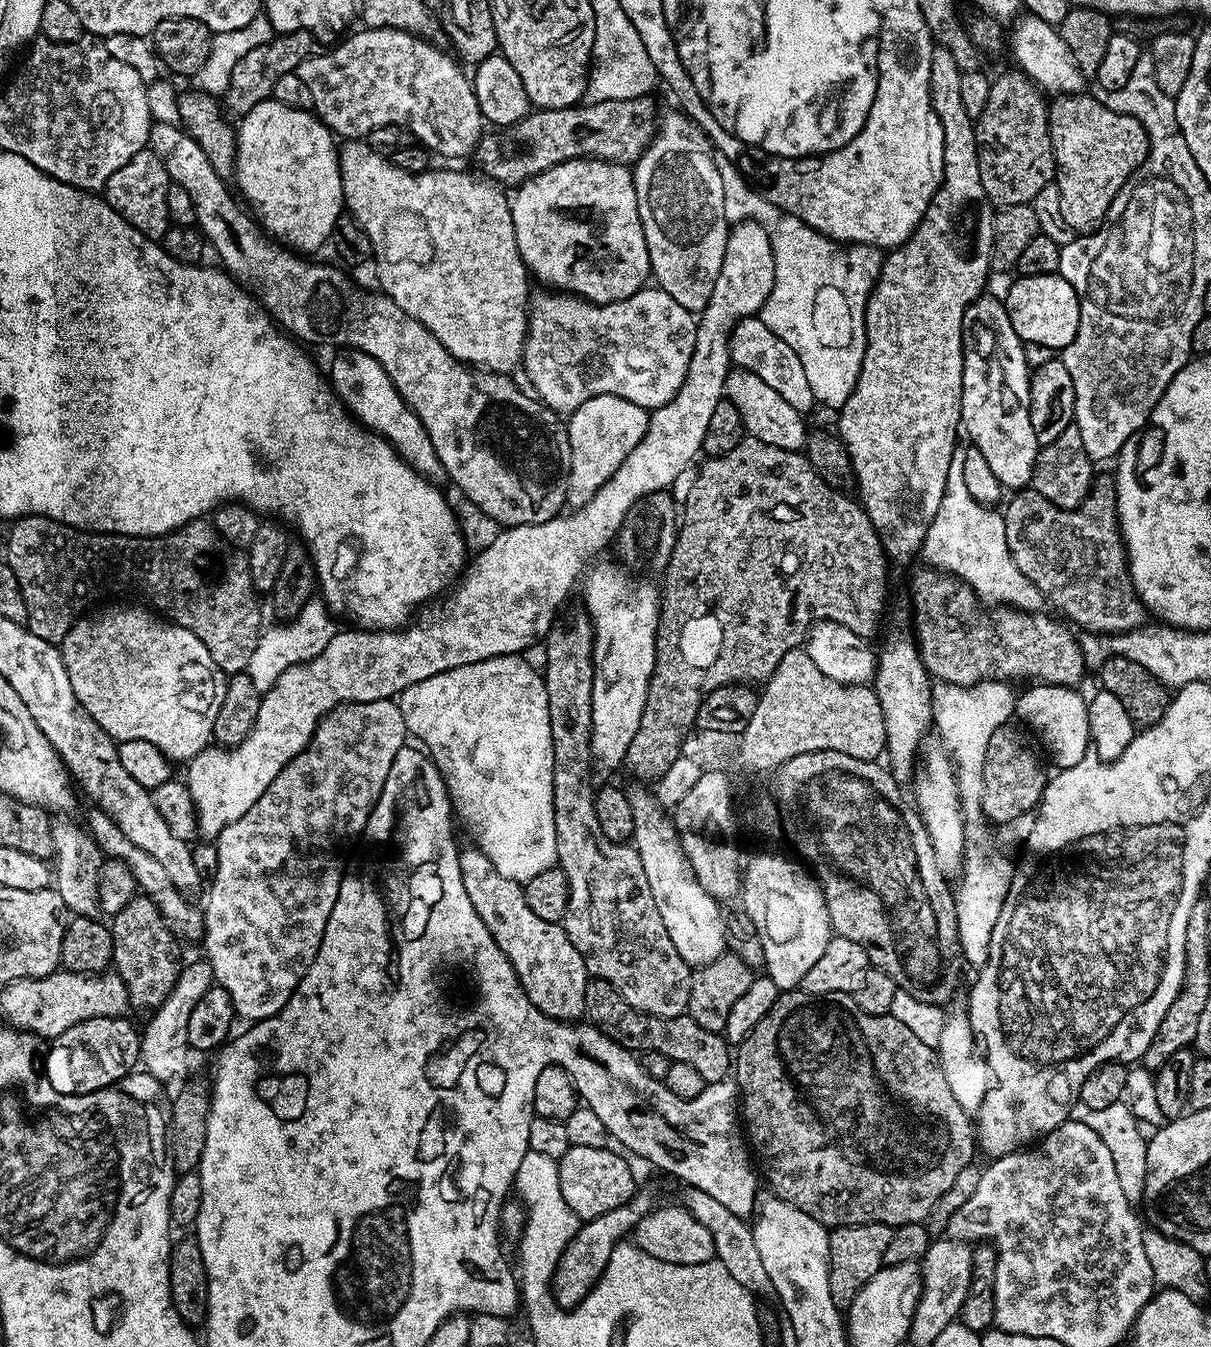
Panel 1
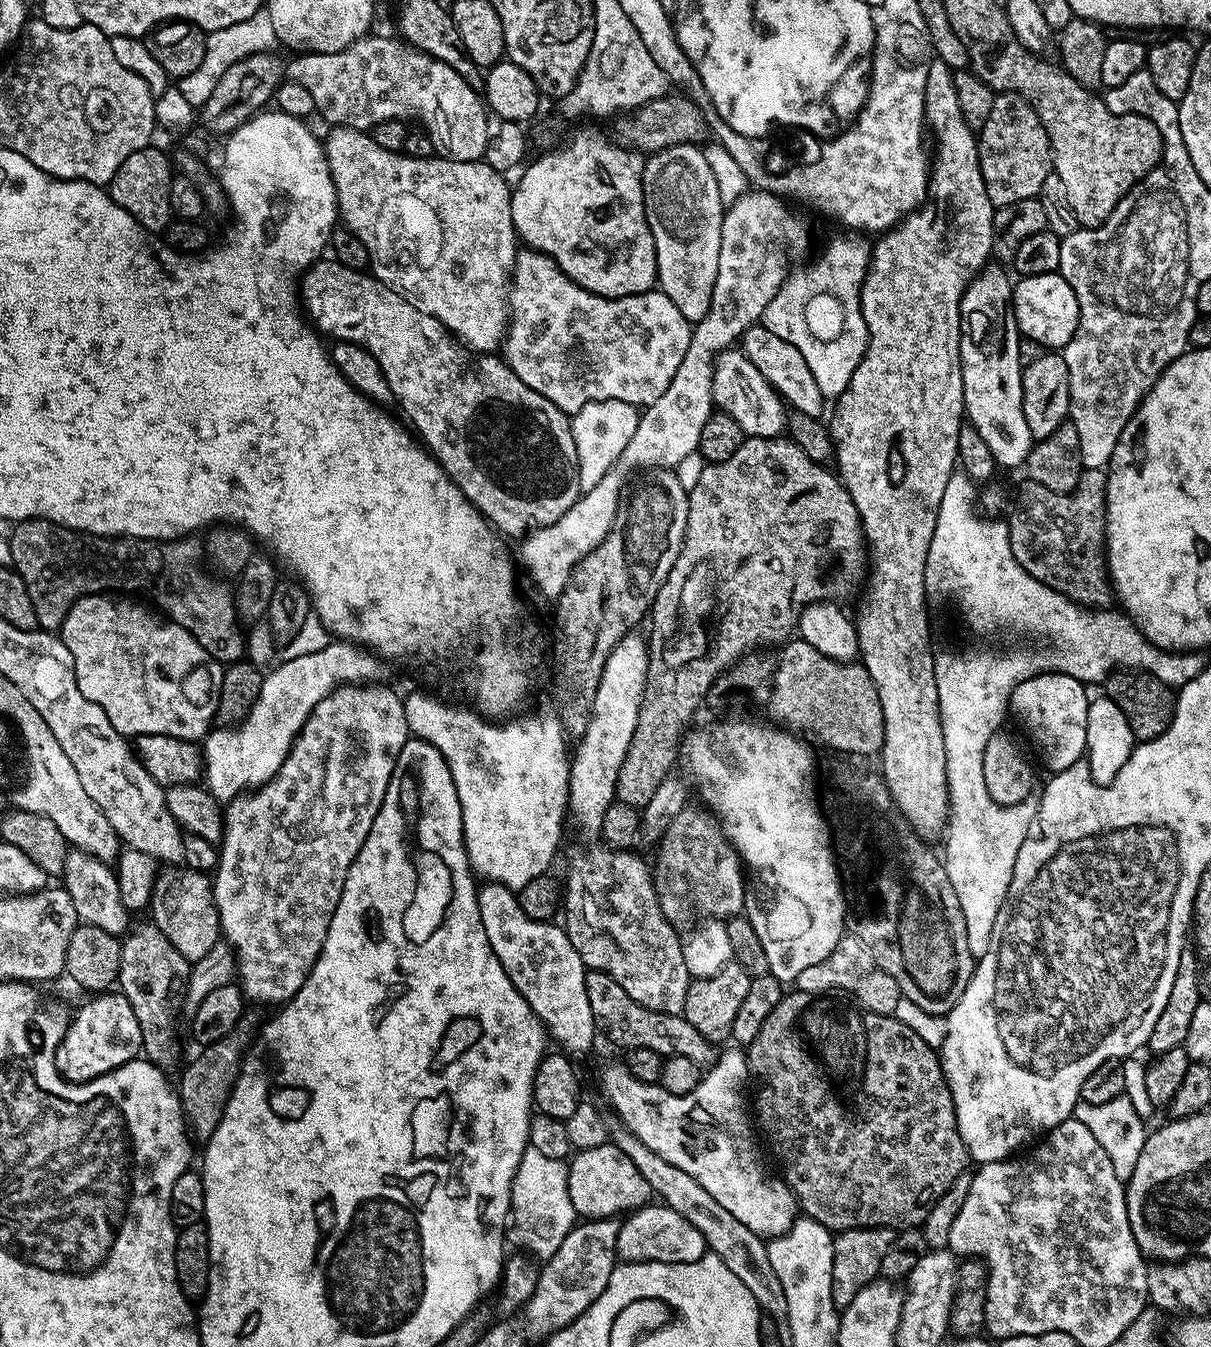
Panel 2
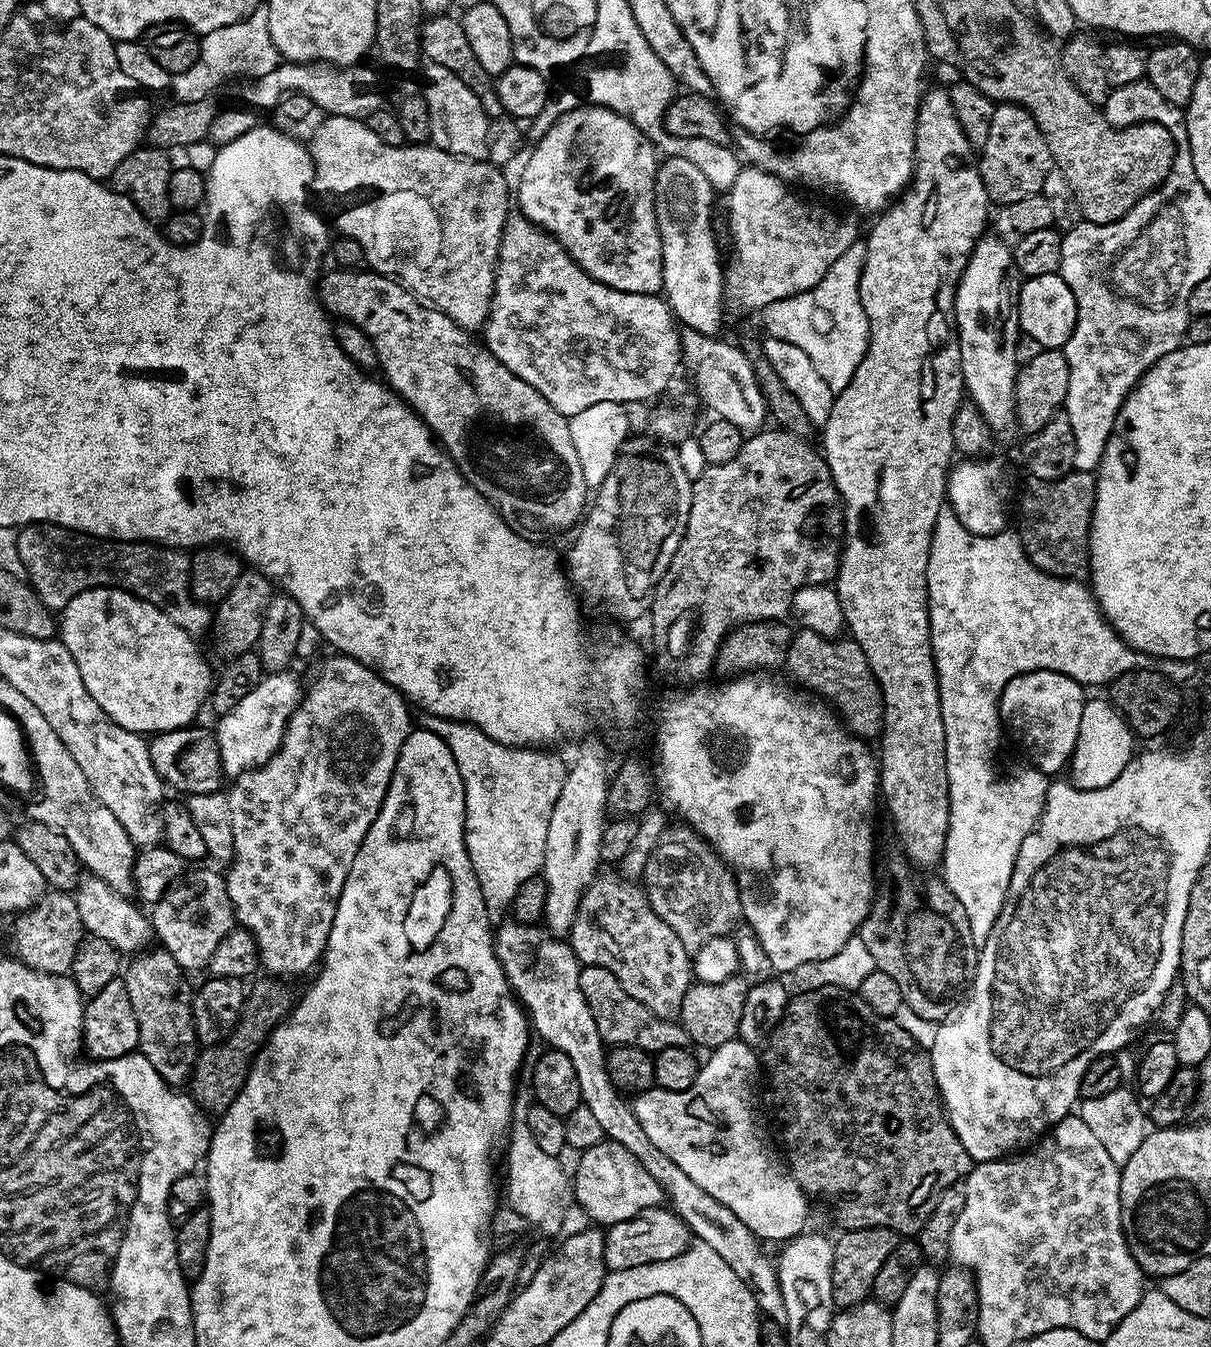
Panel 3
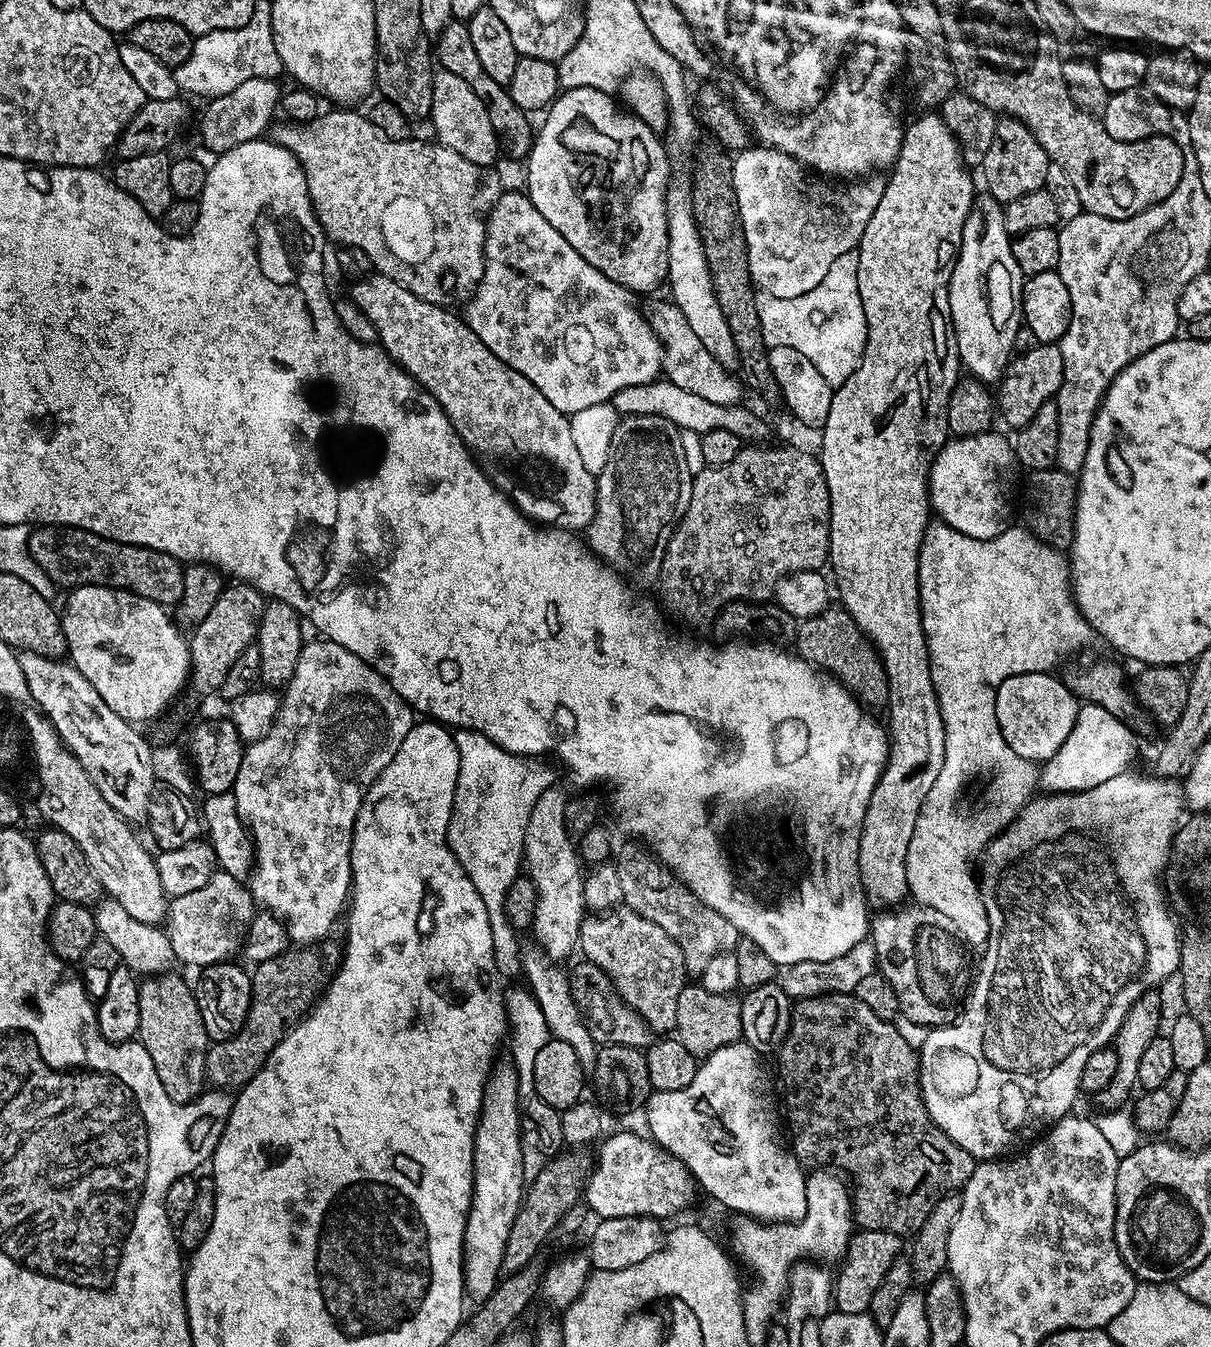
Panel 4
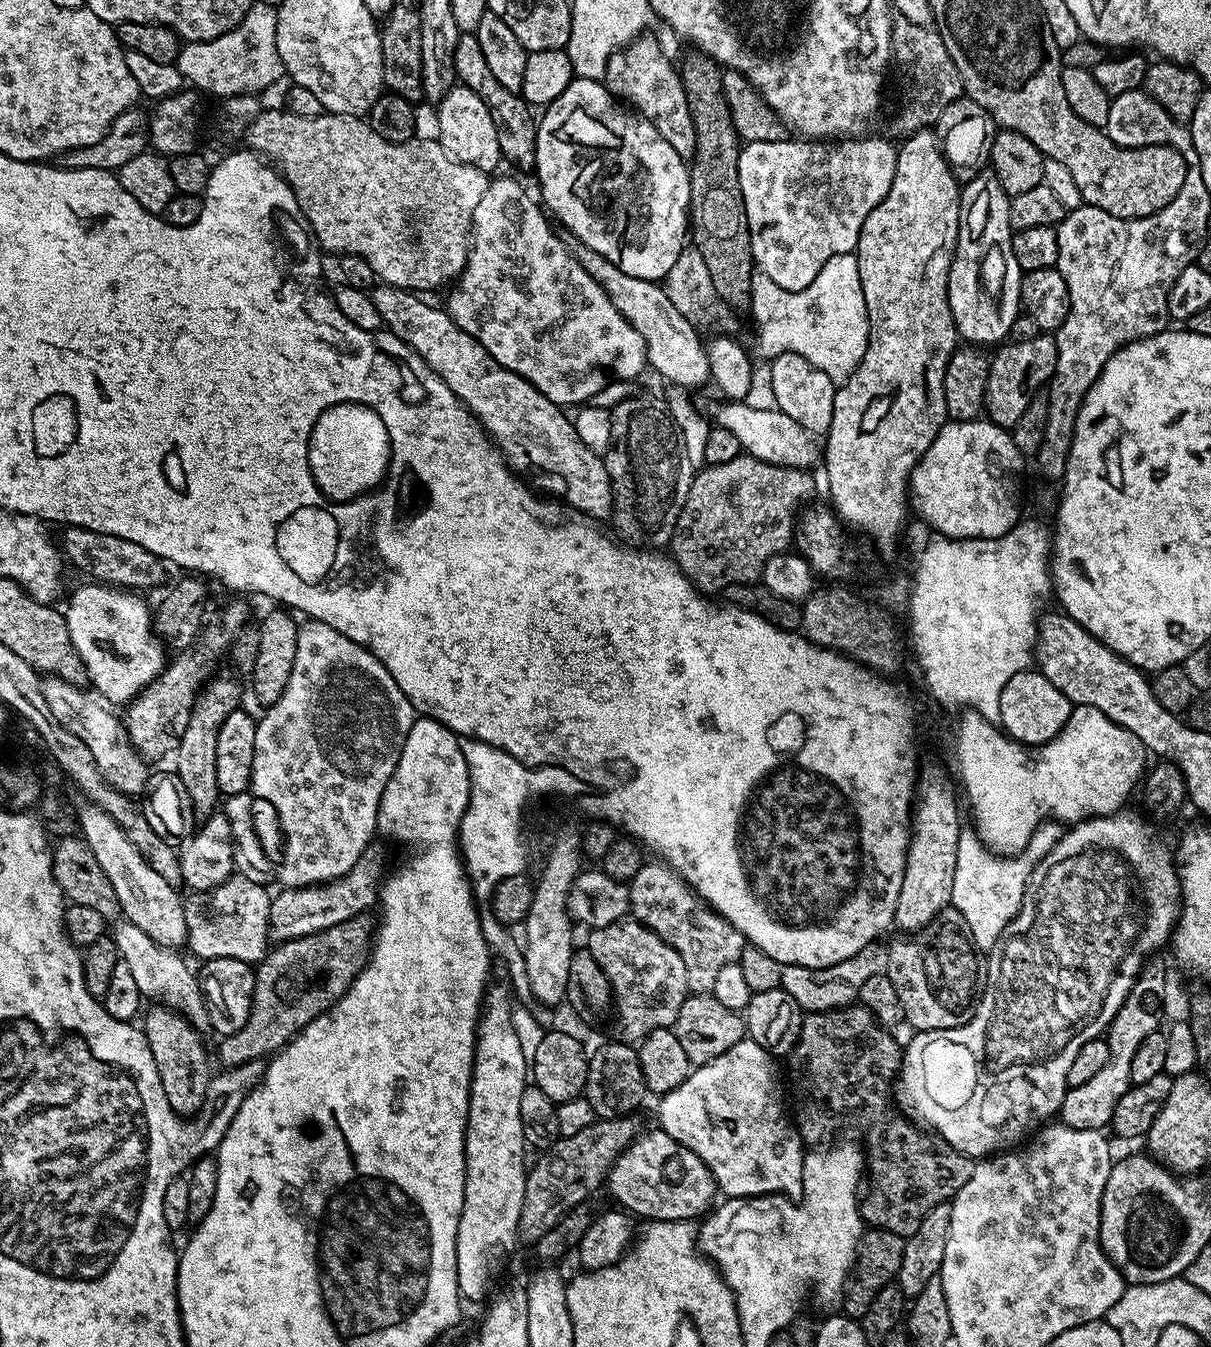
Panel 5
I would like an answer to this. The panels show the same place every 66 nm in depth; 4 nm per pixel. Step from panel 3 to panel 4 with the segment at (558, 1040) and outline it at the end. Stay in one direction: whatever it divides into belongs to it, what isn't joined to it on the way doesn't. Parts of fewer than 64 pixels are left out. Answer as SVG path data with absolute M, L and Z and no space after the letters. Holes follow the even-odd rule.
M523 949L520 954L521 971L525 983L539 1002L551 1035L555 1039L570 1044L578 1055L578 1060L583 1068L590 1070L596 1064L598 1046L590 1038L585 1022L581 1018L581 1012L573 1000L573 995L570 994L569 973L566 968L561 967L563 966L561 963L549 957L545 952L533 949Z

